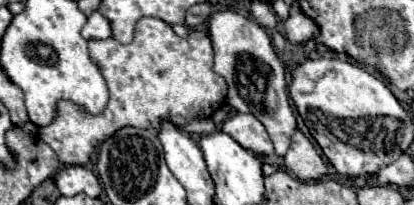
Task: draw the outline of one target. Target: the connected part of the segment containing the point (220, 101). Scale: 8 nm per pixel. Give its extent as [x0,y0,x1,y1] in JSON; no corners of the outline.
[39,18,227,166]

